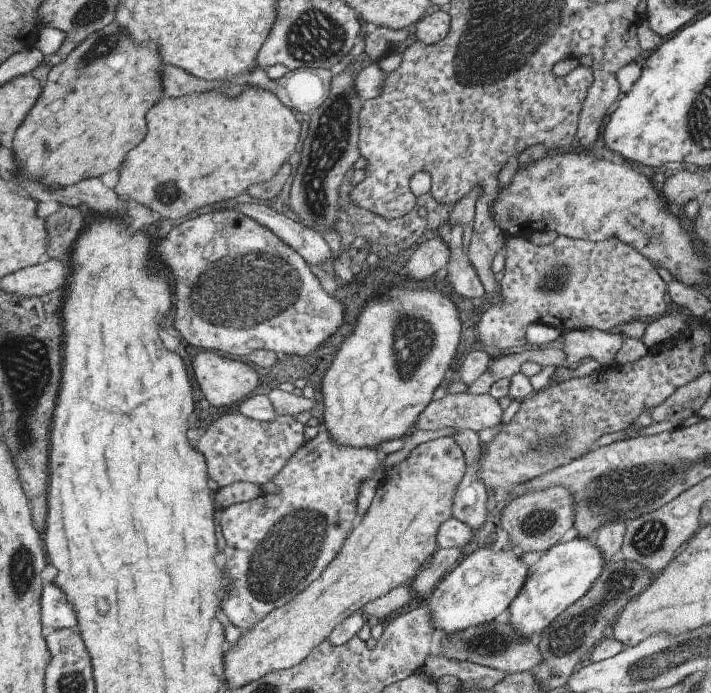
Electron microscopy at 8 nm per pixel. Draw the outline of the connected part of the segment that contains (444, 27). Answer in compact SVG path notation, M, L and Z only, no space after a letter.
M448 8L431 9L413 27L413 33L427 45L440 42L448 36L451 26L451 13Z

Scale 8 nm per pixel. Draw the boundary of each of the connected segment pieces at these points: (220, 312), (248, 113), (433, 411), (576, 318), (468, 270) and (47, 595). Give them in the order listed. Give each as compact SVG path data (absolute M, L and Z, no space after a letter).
M220 209L220 211L201 214L196 218L190 218L190 220L180 223L162 239L160 246L158 246L158 254L162 258L158 264L165 267L170 280L174 280L171 284L173 294L174 288L176 288L176 306L174 306L174 310L176 310L176 330L184 336L186 342L190 342L196 348L216 350L216 352L222 350L224 354L230 354L230 356L248 356L254 350L267 350L276 354L286 353L305 357L308 354L314 354L327 339L336 333L344 320L344 304L335 296L330 296L324 291L318 279L311 273L309 263L296 250L281 242L272 230L268 230L266 226L260 224L257 220L244 216L241 212L232 209Z
M246 85L244 92L240 92L236 98L228 98L226 94L218 92L218 90L210 90L210 92L200 92L200 94L186 94L186 96L178 96L178 98L172 98L166 95L162 95L160 100L154 104L148 114L146 114L147 133L142 139L142 142L138 143L124 158L120 166L120 177L113 191L118 196L128 196L129 198L136 200L138 204L158 212L164 218L186 218L190 216L192 212L196 210L202 210L206 206L214 206L214 204L222 204L226 200L234 200L240 194L246 192L250 186L254 184L260 184L260 182L268 182L280 170L280 166L287 162L294 154L296 150L296 144L300 140L300 127L301 124L294 116L294 111L287 106L284 106L280 99L274 92L270 90L264 90L258 86Z
M448 393L443 398L432 401L426 410L418 416L418 422L414 424L414 428L418 430L440 430L442 428L468 429L474 432L486 430L486 428L494 428L502 422L502 414L504 411L495 399L489 393L486 394L470 394Z
M524 236L506 240L504 276L499 282L499 296L493 306L482 314L476 325L476 345L480 350L498 348L502 354L512 348L520 349L526 342L526 328L532 323L576 332L579 329L612 330L618 324L640 316L655 316L667 312L667 284L652 263L633 246L612 237L605 241L585 241L561 236L548 246L536 246Z
M442 223L437 235L448 244L450 260L448 261L447 281L454 292L470 300L480 299L485 288L468 255L463 252L463 227Z
M54 582L44 583L40 610L42 610L41 622L44 628L52 630L77 629L78 619L74 607Z

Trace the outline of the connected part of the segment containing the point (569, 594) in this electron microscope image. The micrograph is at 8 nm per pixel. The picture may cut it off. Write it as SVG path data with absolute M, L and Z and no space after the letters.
M579 534L569 542L556 543L526 572L522 588L508 606L508 624L514 626L522 638L537 641L540 634L545 633L546 628L550 628L564 610L588 592L603 571L605 564L602 551L583 536Z

